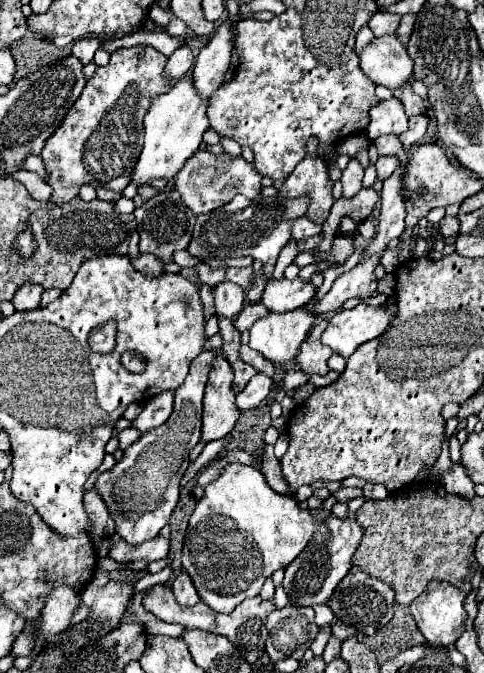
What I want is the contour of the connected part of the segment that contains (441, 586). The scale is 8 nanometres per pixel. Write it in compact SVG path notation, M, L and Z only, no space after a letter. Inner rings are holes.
M432 580L428 588L410 604L410 614L416 620L416 626L424 634L426 642L438 644L438 646L452 646L464 628L466 610L464 610L464 592L448 582L436 582Z

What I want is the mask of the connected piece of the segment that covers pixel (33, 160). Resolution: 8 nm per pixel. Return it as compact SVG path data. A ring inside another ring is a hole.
M28 156L28 160L24 162L24 168L26 168L26 170L36 172L44 182L48 182L48 172L46 172L46 168L44 168L44 164L42 164L42 158L40 158L40 156Z

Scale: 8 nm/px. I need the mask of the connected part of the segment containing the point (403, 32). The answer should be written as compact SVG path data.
M414 14L402 16L400 26L398 26L398 30L396 30L396 36L402 36L404 40L408 40L408 38L410 38L410 34L412 34L412 28L414 28L414 20L416 20L416 16L414 16Z

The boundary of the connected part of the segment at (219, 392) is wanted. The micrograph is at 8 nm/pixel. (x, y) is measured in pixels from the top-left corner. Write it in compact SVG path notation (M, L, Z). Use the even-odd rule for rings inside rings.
M214 352L212 368L208 374L204 394L204 420L202 420L202 442L224 438L236 424L240 412L234 404L236 394L232 392L232 368L222 352Z

